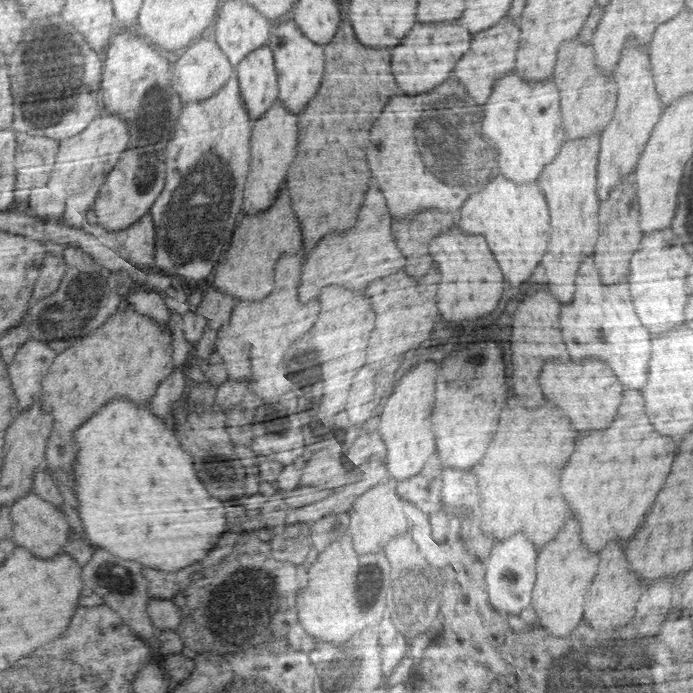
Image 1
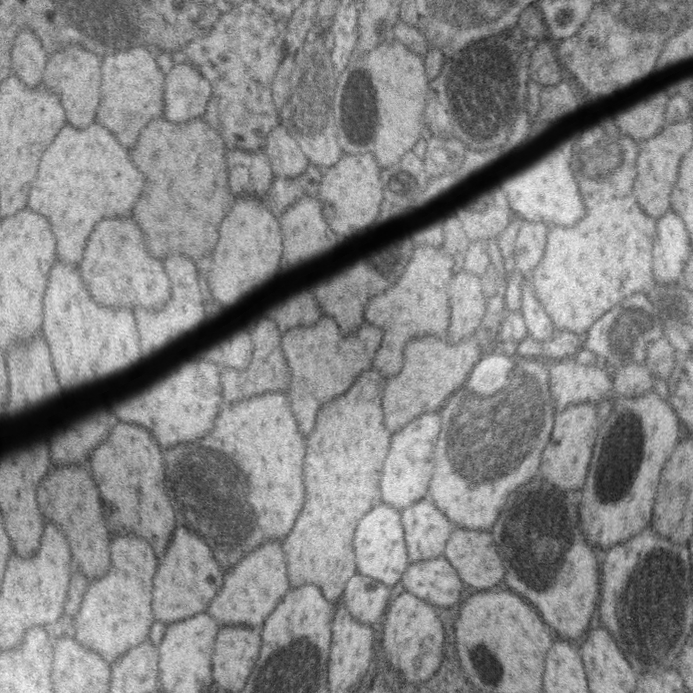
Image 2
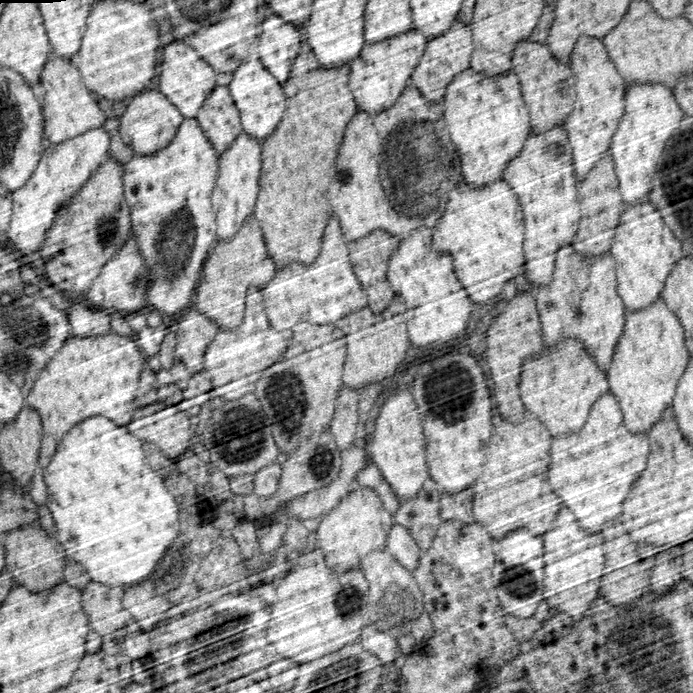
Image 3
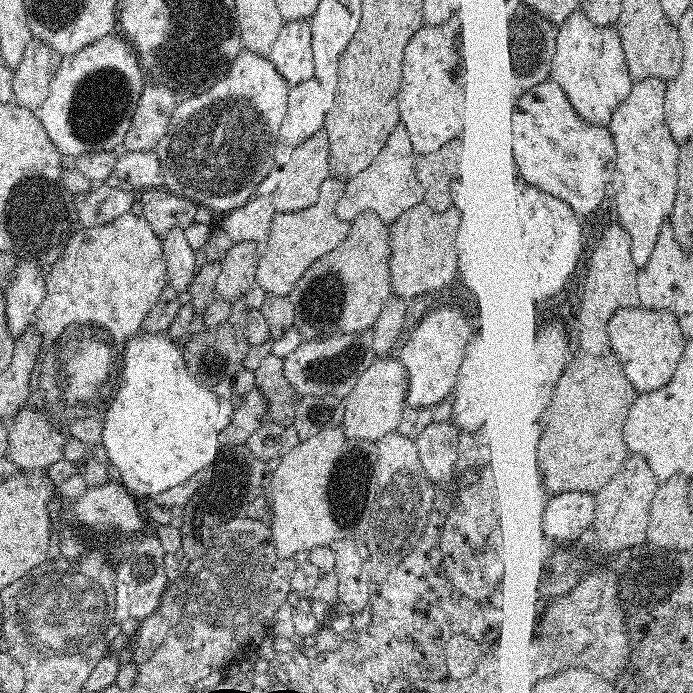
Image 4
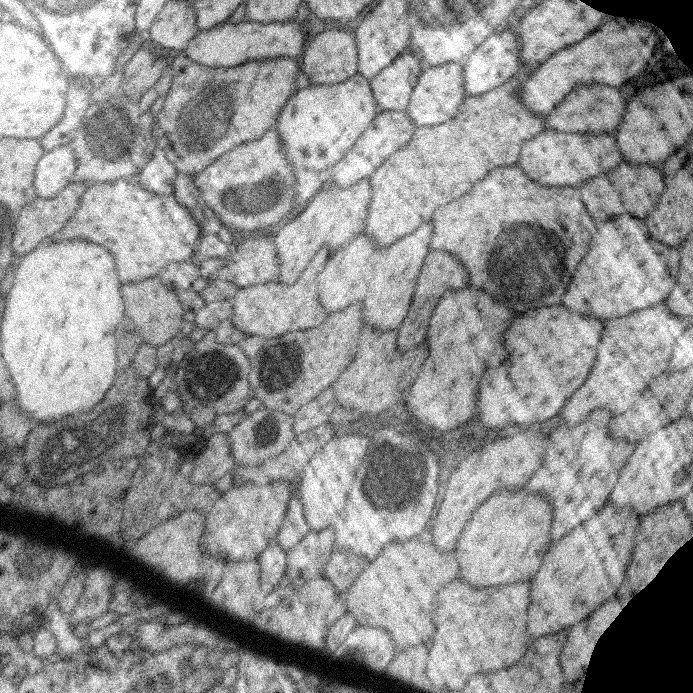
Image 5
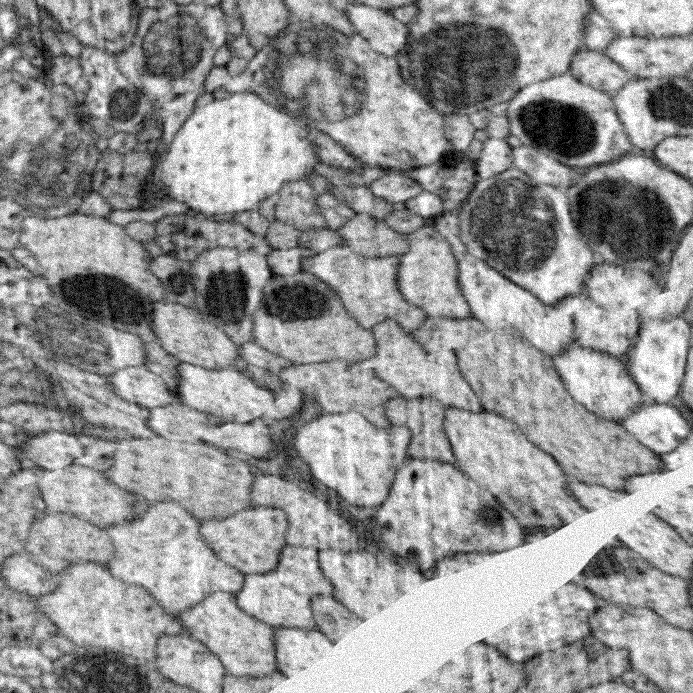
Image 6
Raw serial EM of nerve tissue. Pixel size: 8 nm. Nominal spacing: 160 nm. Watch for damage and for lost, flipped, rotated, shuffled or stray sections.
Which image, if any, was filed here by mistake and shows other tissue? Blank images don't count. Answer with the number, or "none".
none

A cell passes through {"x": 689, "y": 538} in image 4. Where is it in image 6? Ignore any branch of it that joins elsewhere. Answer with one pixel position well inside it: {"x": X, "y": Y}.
{"x": 55, "y": 541}

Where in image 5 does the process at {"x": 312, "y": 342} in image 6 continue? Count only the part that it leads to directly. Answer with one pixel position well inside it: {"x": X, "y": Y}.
{"x": 291, "y": 370}

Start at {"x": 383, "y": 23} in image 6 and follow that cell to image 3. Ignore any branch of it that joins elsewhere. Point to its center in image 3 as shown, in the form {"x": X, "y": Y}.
{"x": 2, "y": 399}

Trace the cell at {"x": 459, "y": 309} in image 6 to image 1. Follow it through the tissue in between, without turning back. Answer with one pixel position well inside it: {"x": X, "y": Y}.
{"x": 246, "y": 269}

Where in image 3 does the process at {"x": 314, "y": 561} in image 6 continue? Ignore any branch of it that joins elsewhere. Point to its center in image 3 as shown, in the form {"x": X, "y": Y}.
{"x": 583, "y": 302}

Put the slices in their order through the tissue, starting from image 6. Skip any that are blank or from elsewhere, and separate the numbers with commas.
6, 4, 2, 1, 3, 5

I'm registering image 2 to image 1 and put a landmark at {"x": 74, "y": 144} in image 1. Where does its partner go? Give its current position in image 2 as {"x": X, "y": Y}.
{"x": 627, "y": 537}

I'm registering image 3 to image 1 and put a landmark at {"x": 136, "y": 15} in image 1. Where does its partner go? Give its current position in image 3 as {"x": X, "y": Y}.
{"x": 76, "y": 74}

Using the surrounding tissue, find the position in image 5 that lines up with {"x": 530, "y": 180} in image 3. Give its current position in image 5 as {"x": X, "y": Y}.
{"x": 610, "y": 360}

